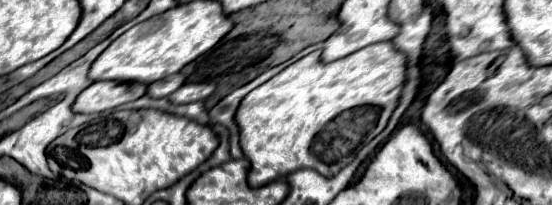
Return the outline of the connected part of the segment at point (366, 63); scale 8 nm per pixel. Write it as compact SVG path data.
M392 41L368 45L332 63L322 63L318 53L320 51L306 55L274 75L270 81L256 87L248 97L244 97L240 109L236 111L240 145L252 163L248 173L248 183L252 187L262 187L300 167L308 167L324 177L332 177L336 173L336 165L338 171L348 165L356 153L386 127L392 111L398 105L402 87L406 85L406 53L398 51Z

